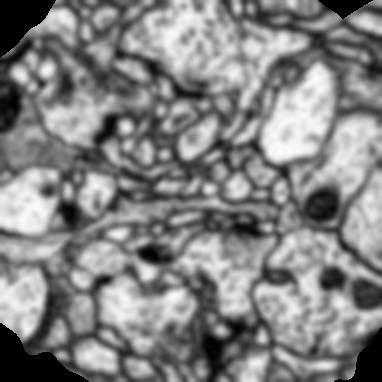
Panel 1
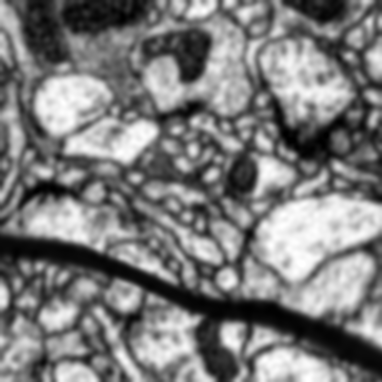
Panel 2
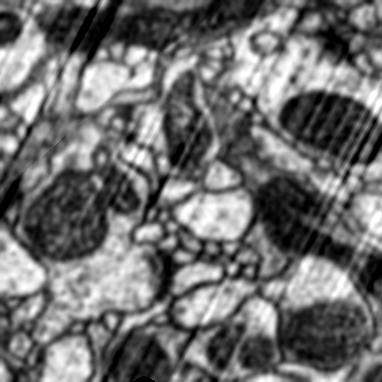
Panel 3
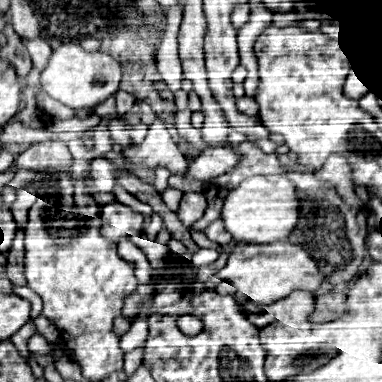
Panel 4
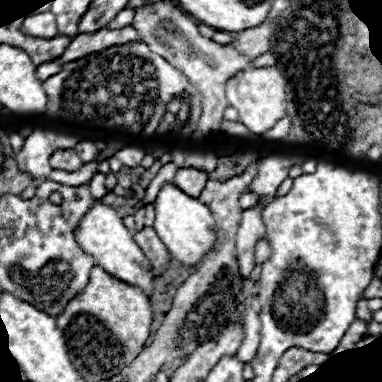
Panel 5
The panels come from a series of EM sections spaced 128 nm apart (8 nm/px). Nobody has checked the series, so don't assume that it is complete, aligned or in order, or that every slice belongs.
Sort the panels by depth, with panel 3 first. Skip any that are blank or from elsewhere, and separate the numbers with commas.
3, 5, 4, 1, 2

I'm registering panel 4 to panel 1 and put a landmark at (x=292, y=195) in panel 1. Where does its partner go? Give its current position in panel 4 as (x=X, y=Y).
(x=225, y=258)

